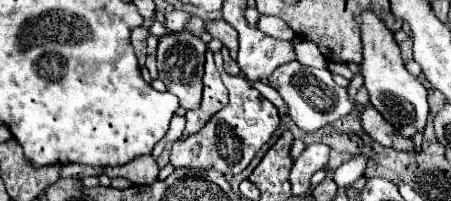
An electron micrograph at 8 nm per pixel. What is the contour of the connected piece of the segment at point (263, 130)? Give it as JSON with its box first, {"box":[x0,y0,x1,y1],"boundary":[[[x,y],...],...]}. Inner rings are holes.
{"box":[169,51,279,175],"boundary":[[[215,51],[215,65],[221,73],[221,81],[229,91],[229,103],[215,113],[197,133],[181,137],[173,143],[171,149],[171,159],[169,163],[179,169],[179,167],[191,167],[191,169],[213,169],[219,171],[223,175],[237,175],[241,173],[251,159],[255,157],[255,153],[261,149],[263,143],[267,143],[273,135],[273,131],[279,125],[279,113],[275,109],[273,103],[269,103],[255,87],[251,87],[245,77],[237,75],[231,77],[223,71],[223,55],[221,51]],[[193,145],[201,145],[201,151],[197,157],[191,155],[191,147]]]}

